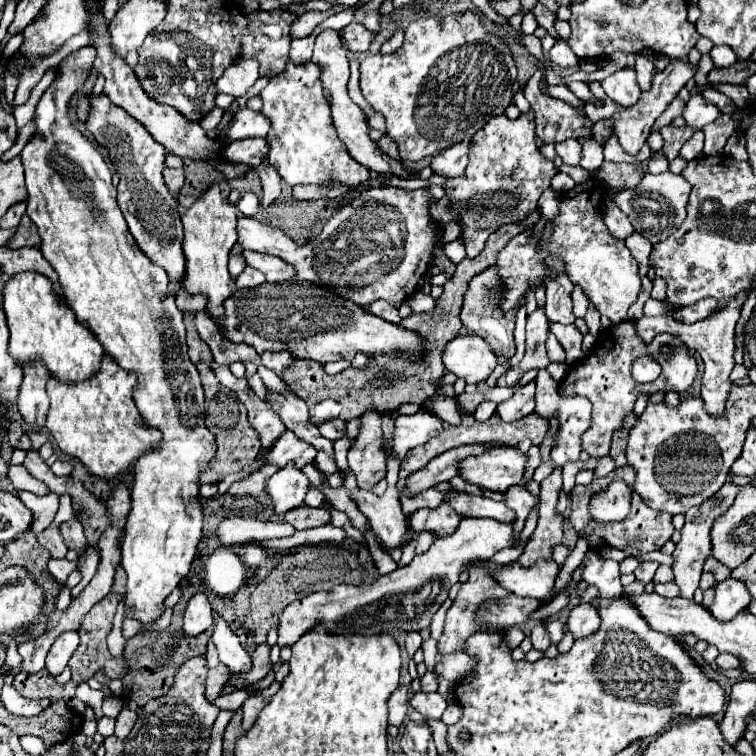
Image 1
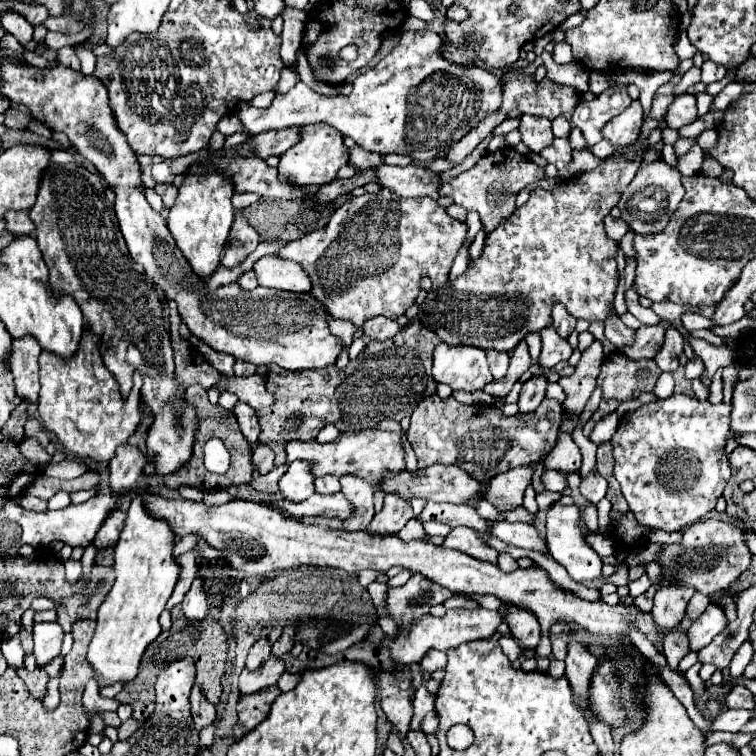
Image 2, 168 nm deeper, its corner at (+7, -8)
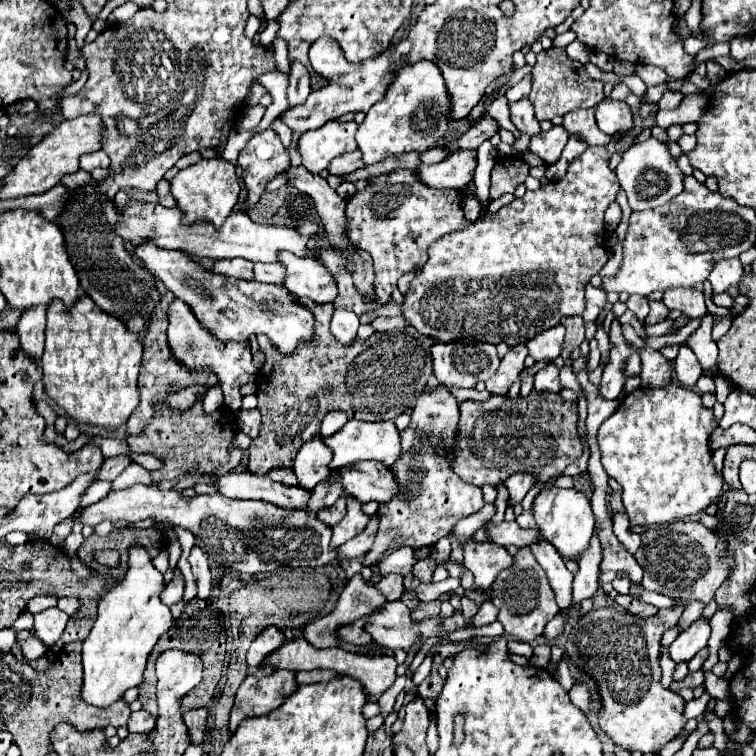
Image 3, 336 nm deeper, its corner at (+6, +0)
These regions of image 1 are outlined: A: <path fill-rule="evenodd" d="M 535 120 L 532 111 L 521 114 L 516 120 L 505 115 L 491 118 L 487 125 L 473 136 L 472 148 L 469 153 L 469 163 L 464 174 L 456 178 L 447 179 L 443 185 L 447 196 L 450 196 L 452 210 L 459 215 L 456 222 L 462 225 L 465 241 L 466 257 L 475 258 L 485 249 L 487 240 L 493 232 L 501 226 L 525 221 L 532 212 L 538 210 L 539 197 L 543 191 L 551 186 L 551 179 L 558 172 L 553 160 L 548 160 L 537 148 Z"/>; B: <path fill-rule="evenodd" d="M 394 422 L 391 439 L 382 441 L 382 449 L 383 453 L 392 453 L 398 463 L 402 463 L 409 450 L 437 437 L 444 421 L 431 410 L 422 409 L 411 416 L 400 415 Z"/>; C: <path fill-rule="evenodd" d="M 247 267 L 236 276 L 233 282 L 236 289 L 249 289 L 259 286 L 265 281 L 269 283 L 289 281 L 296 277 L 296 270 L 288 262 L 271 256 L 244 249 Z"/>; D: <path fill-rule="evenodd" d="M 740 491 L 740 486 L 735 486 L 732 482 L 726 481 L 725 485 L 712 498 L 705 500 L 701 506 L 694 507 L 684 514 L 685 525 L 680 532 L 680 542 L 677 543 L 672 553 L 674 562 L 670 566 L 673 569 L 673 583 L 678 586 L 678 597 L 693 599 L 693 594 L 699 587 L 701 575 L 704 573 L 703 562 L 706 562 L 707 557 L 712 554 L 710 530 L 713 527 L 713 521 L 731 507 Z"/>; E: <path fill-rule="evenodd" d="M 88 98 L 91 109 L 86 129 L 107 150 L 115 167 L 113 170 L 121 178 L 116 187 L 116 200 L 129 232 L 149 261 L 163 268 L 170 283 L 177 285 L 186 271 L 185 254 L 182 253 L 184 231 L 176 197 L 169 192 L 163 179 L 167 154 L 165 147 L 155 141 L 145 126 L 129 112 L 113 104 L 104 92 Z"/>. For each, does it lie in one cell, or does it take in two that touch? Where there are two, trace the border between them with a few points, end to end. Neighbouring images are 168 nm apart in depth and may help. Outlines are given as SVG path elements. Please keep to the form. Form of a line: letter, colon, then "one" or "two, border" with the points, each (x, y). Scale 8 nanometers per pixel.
A: one
B: one
C: two, border (247, 265), (258, 269), (266, 280)
D: one
E: one

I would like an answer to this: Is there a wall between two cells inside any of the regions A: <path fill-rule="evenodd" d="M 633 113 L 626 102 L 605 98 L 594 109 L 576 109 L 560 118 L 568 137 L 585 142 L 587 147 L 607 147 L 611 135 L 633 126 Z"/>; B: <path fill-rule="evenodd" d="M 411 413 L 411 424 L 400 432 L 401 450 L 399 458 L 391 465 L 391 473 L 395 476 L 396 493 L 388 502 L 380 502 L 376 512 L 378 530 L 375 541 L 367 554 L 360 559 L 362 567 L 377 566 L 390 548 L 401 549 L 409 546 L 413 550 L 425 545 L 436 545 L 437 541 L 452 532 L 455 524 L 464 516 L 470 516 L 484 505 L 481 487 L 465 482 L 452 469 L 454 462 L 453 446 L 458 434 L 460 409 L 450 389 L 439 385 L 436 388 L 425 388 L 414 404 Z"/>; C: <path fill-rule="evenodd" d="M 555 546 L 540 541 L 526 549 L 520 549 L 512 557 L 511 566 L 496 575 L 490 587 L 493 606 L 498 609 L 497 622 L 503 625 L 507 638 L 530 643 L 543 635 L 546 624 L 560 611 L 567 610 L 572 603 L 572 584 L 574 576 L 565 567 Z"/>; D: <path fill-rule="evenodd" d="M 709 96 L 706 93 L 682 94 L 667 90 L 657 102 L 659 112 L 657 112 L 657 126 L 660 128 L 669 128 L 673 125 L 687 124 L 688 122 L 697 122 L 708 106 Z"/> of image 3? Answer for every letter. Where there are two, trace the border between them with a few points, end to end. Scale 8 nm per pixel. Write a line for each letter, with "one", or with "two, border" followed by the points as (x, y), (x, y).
A: two, border (594, 109), (593, 116), (596, 125), (603, 132), (610, 135)
B: one
C: two, border (529, 547), (534, 559), (545, 572), (547, 581), (554, 594), (555, 604), (560, 610)
D: two, border (684, 94), (678, 105), (673, 109), (660, 109)

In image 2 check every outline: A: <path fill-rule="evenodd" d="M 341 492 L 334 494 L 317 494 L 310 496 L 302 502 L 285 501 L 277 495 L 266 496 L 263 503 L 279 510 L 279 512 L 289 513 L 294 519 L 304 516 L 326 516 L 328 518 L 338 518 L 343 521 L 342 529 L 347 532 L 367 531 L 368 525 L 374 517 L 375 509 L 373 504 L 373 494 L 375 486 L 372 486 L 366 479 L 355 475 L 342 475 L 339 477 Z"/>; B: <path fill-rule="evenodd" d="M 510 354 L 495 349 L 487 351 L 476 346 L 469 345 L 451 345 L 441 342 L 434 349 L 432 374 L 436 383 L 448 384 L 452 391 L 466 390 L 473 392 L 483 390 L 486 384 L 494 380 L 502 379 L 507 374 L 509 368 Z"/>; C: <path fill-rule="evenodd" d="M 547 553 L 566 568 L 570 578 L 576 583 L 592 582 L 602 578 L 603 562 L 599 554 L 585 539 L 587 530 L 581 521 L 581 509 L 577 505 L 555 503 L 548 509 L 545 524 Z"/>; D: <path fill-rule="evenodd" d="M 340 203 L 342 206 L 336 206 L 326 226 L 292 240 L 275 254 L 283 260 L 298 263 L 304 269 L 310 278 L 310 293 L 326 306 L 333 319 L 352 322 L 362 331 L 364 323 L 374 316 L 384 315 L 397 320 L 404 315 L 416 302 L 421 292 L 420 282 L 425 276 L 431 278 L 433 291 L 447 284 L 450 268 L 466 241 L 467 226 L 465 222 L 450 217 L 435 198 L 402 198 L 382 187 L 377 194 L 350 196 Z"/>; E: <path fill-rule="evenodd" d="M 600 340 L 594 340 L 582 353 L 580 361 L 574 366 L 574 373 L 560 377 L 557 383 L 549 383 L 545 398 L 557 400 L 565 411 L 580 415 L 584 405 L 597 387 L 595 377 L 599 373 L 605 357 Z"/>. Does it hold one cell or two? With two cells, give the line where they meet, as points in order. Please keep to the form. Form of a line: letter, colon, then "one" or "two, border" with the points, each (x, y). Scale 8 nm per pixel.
A: two, border (341, 490), (352, 504), (354, 510), (354, 513), (343, 521)
B: two, border (486, 351), (488, 368), (495, 379)
C: one
D: one
E: two, border (556, 383), (566, 396), (563, 404)

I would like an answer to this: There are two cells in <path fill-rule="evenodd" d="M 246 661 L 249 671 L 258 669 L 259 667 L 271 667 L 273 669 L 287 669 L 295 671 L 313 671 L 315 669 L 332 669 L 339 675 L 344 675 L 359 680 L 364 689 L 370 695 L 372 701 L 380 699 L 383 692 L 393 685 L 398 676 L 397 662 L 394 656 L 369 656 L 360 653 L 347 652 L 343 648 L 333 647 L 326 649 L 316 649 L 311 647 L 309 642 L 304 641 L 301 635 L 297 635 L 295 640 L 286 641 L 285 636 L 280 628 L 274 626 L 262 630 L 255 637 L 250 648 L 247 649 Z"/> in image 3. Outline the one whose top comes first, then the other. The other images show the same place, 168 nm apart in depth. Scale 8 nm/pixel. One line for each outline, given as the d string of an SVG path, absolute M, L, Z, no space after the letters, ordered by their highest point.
M271 626L262 630L250 644L250 648L247 649L246 661L249 671L262 667L263 661L273 655L275 650L282 649L285 641L285 636L280 628Z
M297 635L295 640L285 641L282 649L275 650L273 655L263 661L262 667L271 667L273 669L287 669L295 671L313 671L315 669L332 669L338 672L339 675L344 675L356 680L359 680L364 689L370 695L372 701L380 699L383 692L393 685L393 682L398 676L397 662L394 656L369 656L361 655L360 653L347 652L343 648L333 647L326 649L316 649L311 647L309 642L304 641L301 635Z

